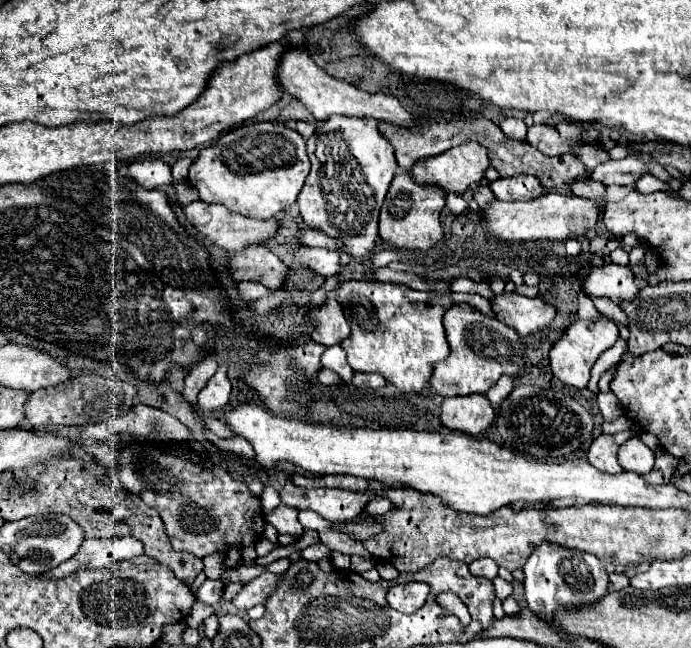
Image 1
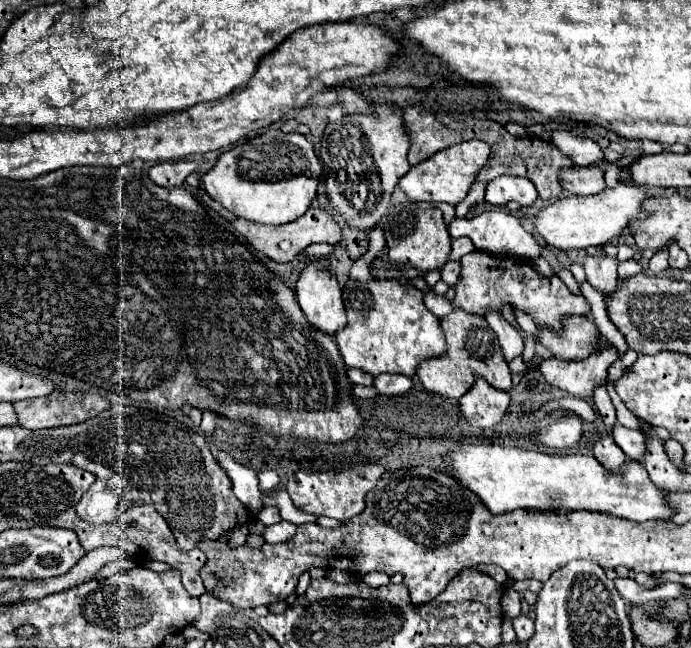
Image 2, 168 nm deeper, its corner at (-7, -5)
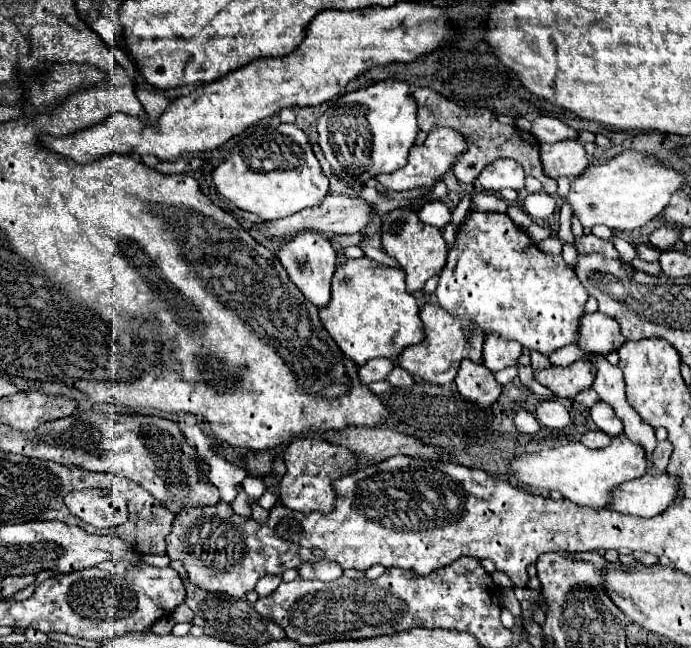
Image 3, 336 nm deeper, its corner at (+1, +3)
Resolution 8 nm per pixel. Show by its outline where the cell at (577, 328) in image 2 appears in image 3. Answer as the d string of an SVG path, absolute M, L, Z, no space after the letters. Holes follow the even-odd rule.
M600 312L584 314L580 320L580 340L578 346L586 354L610 354L626 342L620 334L620 324Z

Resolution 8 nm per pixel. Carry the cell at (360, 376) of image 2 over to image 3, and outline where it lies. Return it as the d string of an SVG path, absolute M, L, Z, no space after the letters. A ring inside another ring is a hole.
M374 358L358 368L360 382L370 384L376 380L386 380L386 376L392 372L392 366L394 366L394 362L388 358Z

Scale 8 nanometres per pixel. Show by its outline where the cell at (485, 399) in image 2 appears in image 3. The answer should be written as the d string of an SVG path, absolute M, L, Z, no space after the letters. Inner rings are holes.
M464 360L456 374L456 386L462 398L474 400L480 406L490 406L502 392L502 386L496 382L494 374L484 366L472 360Z

